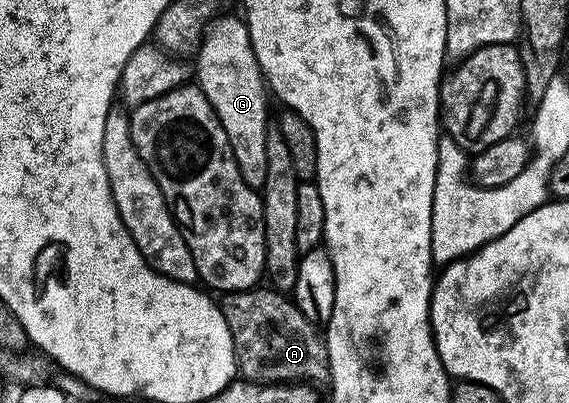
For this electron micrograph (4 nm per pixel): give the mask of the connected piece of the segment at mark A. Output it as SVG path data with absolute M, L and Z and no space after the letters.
M271 288L234 290L225 293L218 305L222 316L226 316L226 328L230 328L234 340L236 368L241 379L265 384L321 384L329 381L325 335L315 322L302 316L291 297Z

